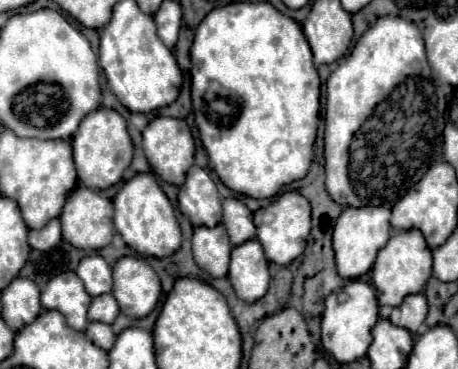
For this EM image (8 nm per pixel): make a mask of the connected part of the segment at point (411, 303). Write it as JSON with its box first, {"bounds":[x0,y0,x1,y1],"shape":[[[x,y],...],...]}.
{"bounds":[389,294,427,332],"shape":[[[413,294],[405,298],[405,302],[397,308],[393,308],[389,320],[395,326],[407,328],[409,332],[417,332],[427,316],[427,298],[423,294]]]}

